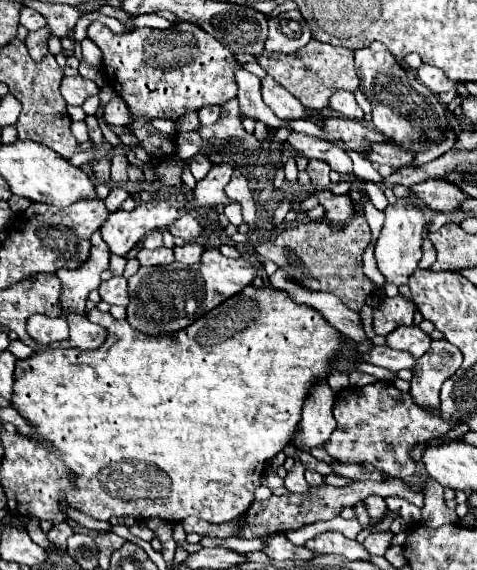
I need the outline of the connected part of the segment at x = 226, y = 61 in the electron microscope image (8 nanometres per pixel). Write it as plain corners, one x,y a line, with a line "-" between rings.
95,21
95,23
91,23
87,37
103,51
103,65
105,65
107,77
111,79
111,87
125,99
125,103
129,107
129,115
133,117
133,121
129,123
131,133
137,137
139,145
145,149
145,153
151,157
151,161
161,161
163,157
177,153
175,137
161,133
155,127
149,127
149,123
153,119
177,121
181,115
185,115
189,111
199,111
205,105
223,105
237,95
235,71
241,65
233,59
233,55
227,47
223,47
219,41
215,41
215,37
211,37
197,25
183,21
171,29
165,29
165,31
135,29
133,33
115,35
103,23

